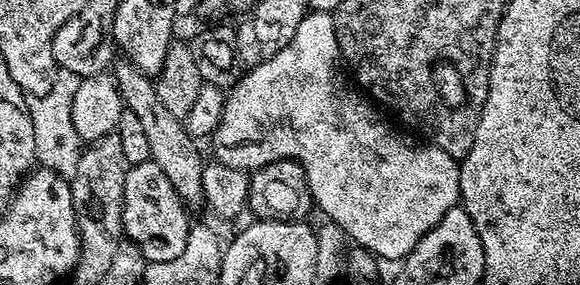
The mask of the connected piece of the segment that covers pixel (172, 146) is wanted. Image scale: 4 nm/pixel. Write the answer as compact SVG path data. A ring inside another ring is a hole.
M117 62L114 67L117 89L120 91L121 101L126 110L136 114L142 120L142 126L152 150L151 162L156 163L158 169L162 169L162 173L166 173L166 177L170 177L170 181L185 207L189 209L203 208L206 203L202 187L206 159L200 156L200 151L196 148L199 147L197 140L193 139L189 131L184 128L182 120L174 117L174 113L170 113L170 109L166 109L166 105L162 105L156 92L153 76L142 73L142 69L135 67L132 62L120 62Z

